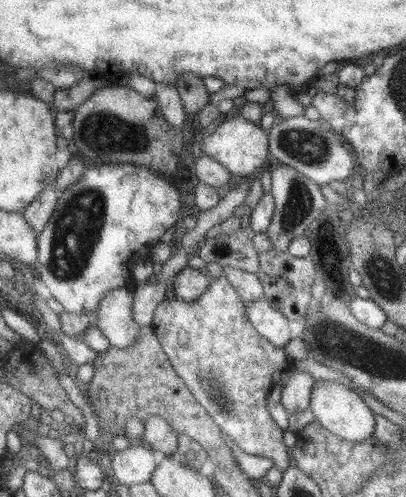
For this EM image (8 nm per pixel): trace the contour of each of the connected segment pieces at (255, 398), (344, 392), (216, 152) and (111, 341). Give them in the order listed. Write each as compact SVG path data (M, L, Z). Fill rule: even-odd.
M223 276L211 280L207 290L193 301L165 299L156 307L151 326L171 367L220 431L243 452L270 458L280 471L289 467L289 448L283 443L283 431L267 412L265 398L272 388L273 370L286 370L291 366L290 360L283 349L271 345L254 330L246 318L245 304L229 282Z
M329 380L317 381L317 384L311 388L308 408L311 409L315 421L322 428L339 436L341 440L363 442L374 431L375 420L372 410L367 408L365 400L341 383Z
M228 115L209 136L203 137L200 148L201 153L219 161L235 180L257 177L266 165L268 133L240 115L236 117Z
M125 287L106 293L96 310L96 326L110 347L130 348L139 335L140 326L132 321L133 293Z

